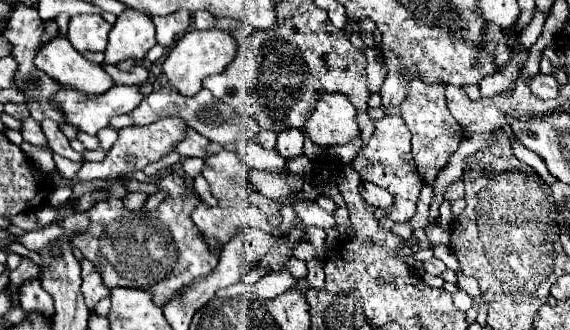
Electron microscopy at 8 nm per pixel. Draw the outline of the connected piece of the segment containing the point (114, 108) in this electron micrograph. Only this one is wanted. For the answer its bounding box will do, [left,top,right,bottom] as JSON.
[51,86,143,136]

